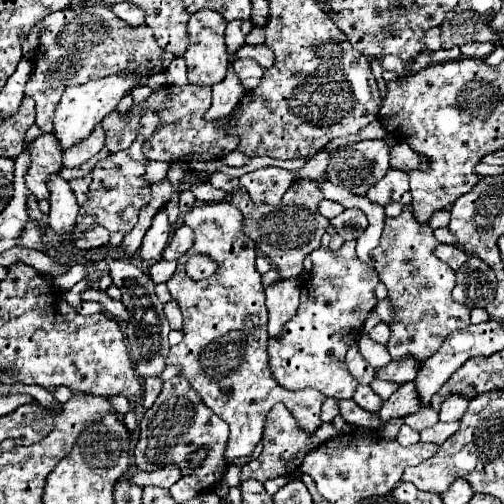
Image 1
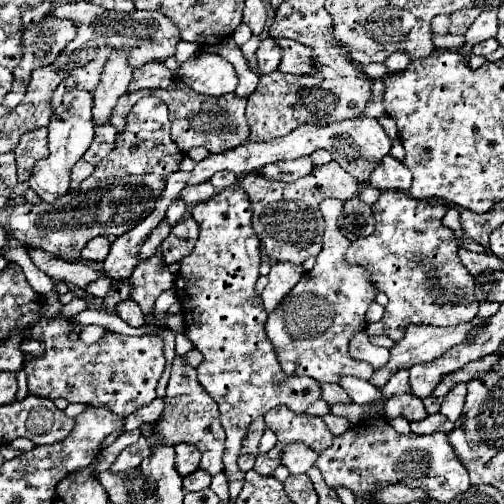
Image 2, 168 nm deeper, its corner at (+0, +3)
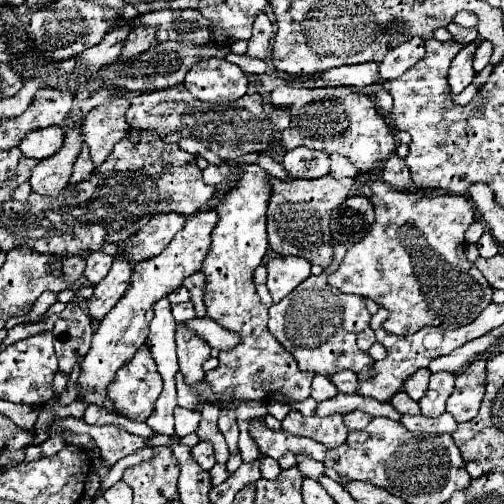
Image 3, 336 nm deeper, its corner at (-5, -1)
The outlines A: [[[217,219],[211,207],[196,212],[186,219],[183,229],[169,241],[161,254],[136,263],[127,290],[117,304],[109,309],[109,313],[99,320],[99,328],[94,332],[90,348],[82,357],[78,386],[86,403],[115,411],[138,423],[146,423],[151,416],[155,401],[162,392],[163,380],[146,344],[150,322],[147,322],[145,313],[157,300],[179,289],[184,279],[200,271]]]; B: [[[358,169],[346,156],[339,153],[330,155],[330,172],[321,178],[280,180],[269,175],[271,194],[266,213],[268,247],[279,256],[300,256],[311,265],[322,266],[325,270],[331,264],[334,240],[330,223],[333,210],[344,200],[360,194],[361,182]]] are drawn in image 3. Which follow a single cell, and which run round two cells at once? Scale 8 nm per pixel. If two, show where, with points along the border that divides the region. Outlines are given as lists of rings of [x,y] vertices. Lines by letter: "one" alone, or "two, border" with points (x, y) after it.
A: two, border (145, 344), (114, 374), (105, 387), (105, 395), (111, 404), (112, 410)
B: two, border (329, 174), (337, 178), (346, 176), (356, 177)

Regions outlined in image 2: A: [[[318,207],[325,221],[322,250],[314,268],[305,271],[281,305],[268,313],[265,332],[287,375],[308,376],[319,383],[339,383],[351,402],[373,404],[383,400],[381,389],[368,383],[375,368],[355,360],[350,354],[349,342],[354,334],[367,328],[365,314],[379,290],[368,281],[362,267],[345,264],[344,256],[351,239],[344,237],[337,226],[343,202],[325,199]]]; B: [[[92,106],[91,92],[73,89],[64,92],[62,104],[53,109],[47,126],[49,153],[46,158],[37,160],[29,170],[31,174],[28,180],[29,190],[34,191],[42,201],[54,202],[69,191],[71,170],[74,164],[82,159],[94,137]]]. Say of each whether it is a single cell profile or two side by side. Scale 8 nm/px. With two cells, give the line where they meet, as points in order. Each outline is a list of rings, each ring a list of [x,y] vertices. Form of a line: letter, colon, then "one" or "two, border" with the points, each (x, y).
A: two, border (367, 380), (353, 375), (346, 375), (339, 383)
B: one

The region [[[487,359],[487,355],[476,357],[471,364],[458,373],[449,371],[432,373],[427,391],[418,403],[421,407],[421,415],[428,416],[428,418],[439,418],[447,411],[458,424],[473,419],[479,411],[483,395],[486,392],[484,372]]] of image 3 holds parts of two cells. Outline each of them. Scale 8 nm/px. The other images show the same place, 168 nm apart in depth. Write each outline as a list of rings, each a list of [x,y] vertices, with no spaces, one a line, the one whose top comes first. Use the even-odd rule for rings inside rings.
[[[488,356],[476,357],[471,364],[456,373],[455,386],[446,402],[446,411],[455,422],[462,424],[473,419],[485,395],[485,368]]]
[[[449,371],[432,373],[430,382],[421,400],[421,415],[439,418],[446,411],[446,402],[455,386],[456,373]]]

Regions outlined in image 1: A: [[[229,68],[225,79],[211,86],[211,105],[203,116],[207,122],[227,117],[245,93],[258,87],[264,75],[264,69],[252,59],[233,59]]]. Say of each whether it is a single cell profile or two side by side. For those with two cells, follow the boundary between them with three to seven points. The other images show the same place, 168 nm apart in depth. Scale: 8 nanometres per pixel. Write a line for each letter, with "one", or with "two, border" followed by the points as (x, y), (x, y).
A: two, border (230, 68), (238, 80), (246, 92)

